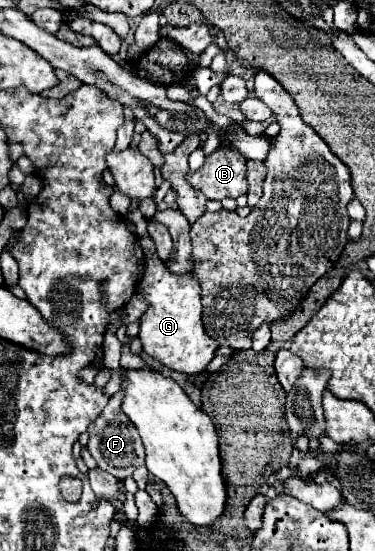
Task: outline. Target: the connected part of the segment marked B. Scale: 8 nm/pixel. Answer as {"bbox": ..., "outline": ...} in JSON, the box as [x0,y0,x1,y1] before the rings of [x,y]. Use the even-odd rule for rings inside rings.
{"bbox":[186,143,248,199],"outline":[[[220,143],[220,147],[206,157],[206,163],[198,171],[186,173],[186,179],[208,199],[236,199],[248,193],[246,157],[230,143]]]}

